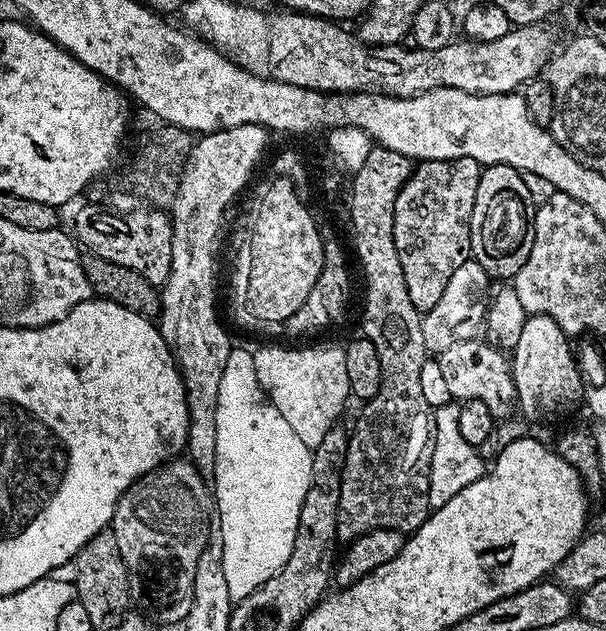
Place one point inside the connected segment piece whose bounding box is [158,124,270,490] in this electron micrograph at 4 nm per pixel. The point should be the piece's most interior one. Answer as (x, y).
(221, 163)

